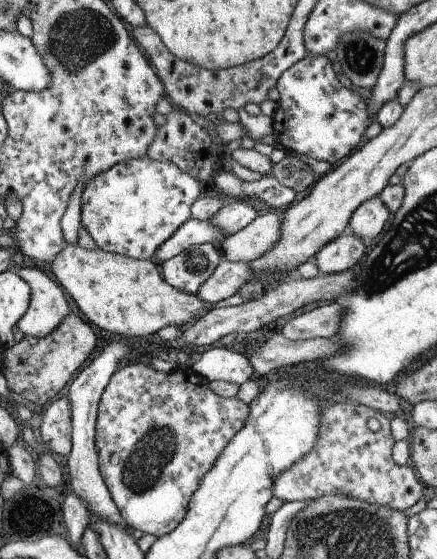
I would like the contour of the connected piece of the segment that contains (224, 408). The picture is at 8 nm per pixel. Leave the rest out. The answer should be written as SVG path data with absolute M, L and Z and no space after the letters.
M123 362L111 375L98 402L94 424L94 449L96 450L96 459L101 478L109 491L113 504L115 504L119 511L120 517L124 520L126 526L129 527L129 530L135 536L139 534L151 534L151 536L160 537L165 533L170 533L183 520L191 495L197 490L199 481L213 466L219 454L222 454L222 450L231 440L231 437L243 426L249 409L244 402L235 397L228 399L217 396L208 387L208 380L194 373L190 368L188 370L171 370L165 373L156 372L145 365L145 363L128 364Z

